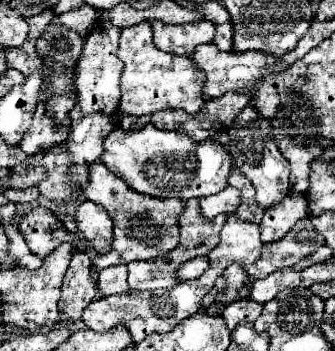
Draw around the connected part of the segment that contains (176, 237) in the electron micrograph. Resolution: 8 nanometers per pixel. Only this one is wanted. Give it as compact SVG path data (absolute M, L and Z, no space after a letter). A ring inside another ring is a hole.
M102 163L90 167L90 183L84 189L84 197L102 205L110 219L114 221L114 243L108 255L96 255L92 265L96 271L112 265L122 265L130 261L150 261L168 251L176 249L180 243L180 217L184 213L186 201L182 199L156 199L142 195L122 183L114 173L110 173Z

